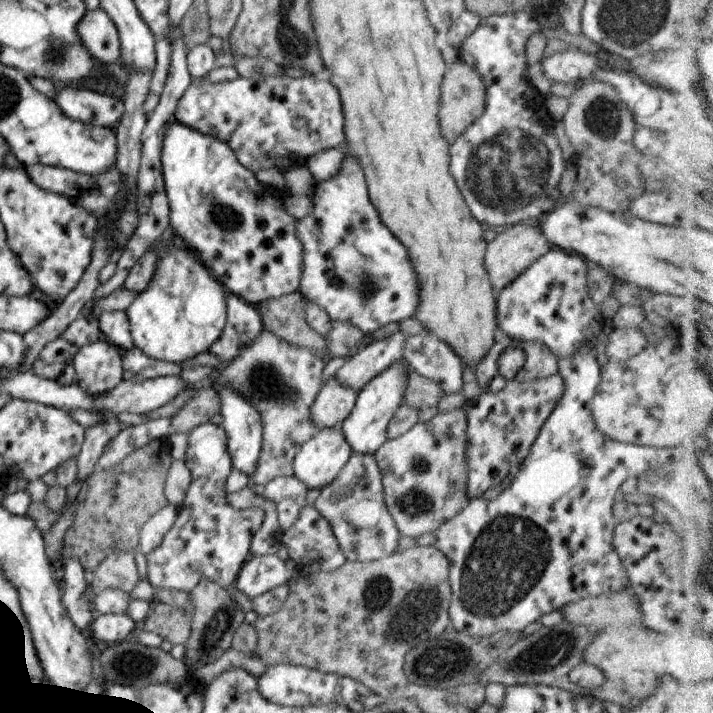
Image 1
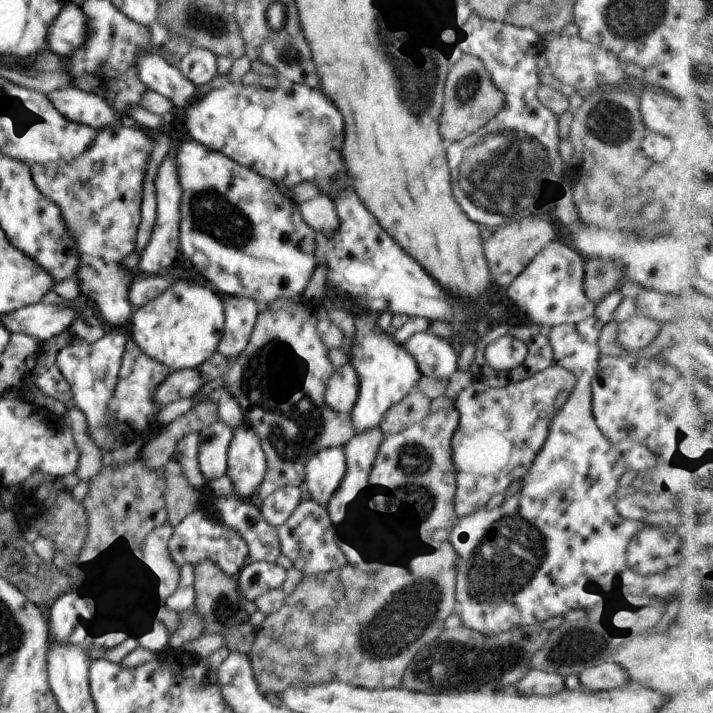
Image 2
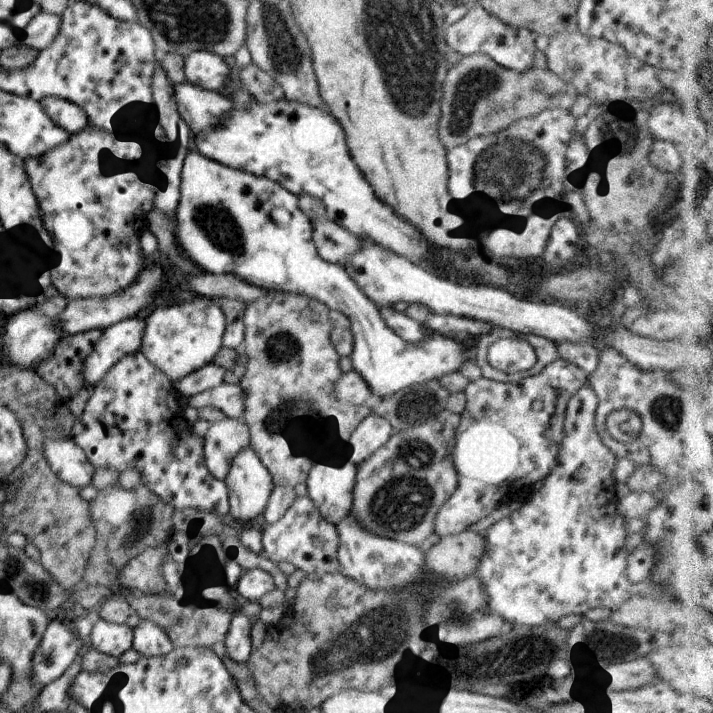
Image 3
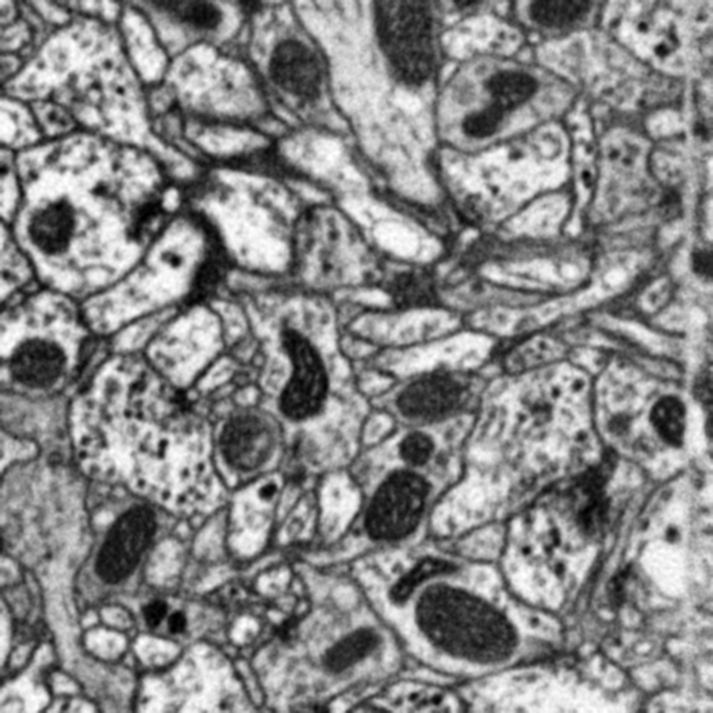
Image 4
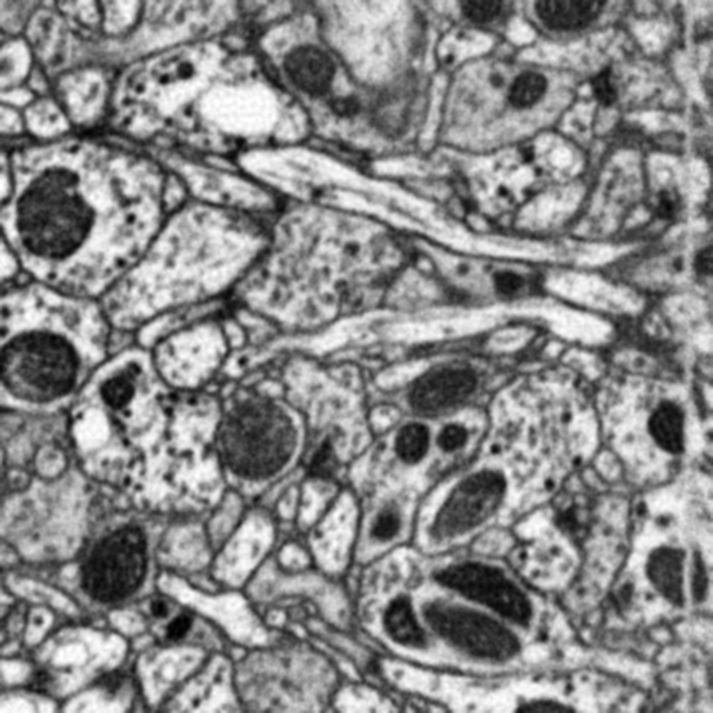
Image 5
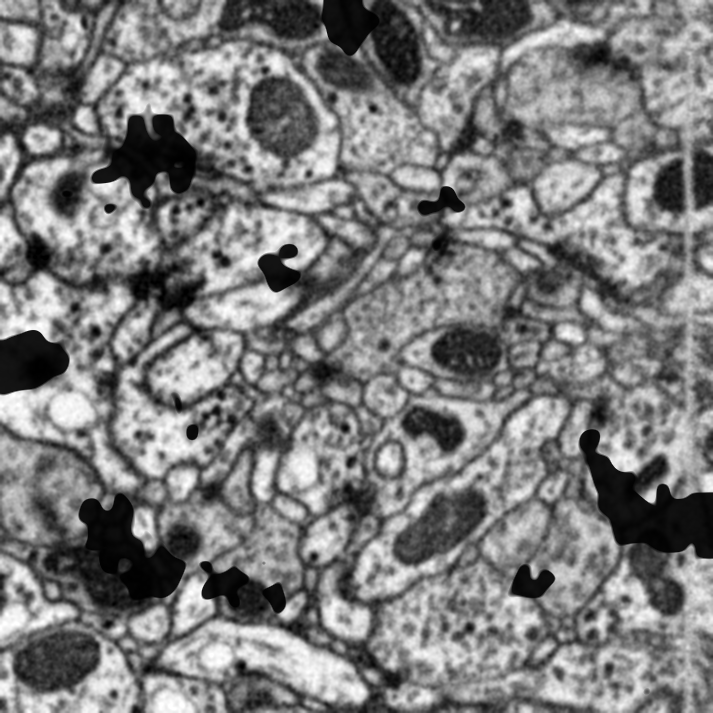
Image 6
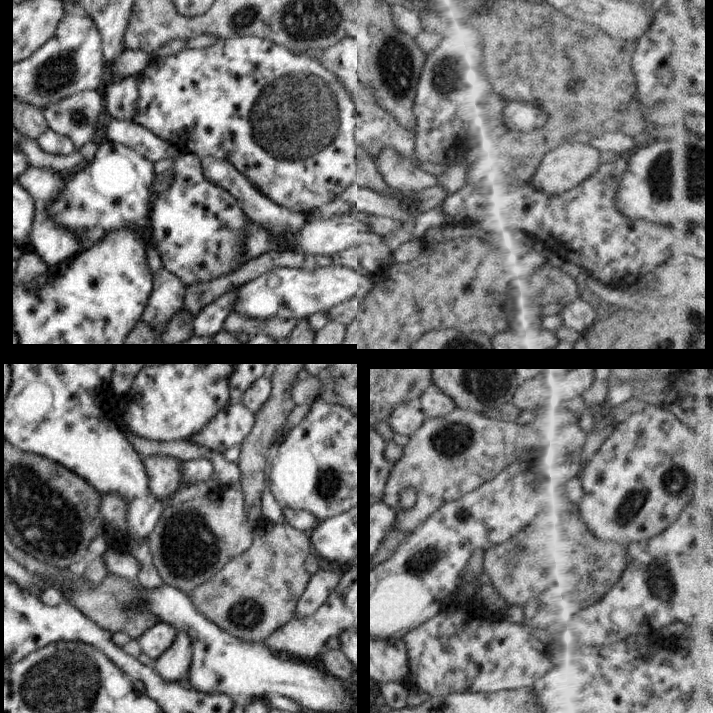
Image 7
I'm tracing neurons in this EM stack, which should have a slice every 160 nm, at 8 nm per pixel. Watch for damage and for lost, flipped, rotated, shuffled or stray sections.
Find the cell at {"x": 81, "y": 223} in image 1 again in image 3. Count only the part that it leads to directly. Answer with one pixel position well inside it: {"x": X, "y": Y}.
{"x": 2, "y": 177}

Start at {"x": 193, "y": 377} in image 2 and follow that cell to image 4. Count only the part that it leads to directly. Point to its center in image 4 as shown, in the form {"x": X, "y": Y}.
{"x": 224, "y": 369}

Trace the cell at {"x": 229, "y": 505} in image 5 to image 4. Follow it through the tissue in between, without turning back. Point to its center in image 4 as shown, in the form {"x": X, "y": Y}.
{"x": 209, "y": 546}

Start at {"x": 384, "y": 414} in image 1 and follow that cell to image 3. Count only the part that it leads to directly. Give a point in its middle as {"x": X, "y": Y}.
{"x": 224, "y": 221}

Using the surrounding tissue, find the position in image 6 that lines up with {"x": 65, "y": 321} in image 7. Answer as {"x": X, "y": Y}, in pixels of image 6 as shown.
{"x": 51, "y": 327}

